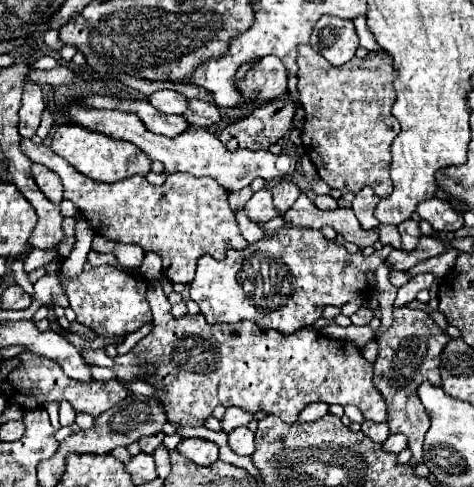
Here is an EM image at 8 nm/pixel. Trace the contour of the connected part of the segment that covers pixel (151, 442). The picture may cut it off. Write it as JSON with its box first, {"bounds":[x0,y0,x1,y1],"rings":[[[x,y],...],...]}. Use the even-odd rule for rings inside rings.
{"bounds":[138,432,164,454],"rings":[[[160,432],[160,434],[152,434],[152,436],[146,436],[146,438],[138,440],[138,444],[140,444],[140,450],[142,450],[144,454],[152,454],[152,452],[162,444],[162,440],[164,440],[164,432]]]}

